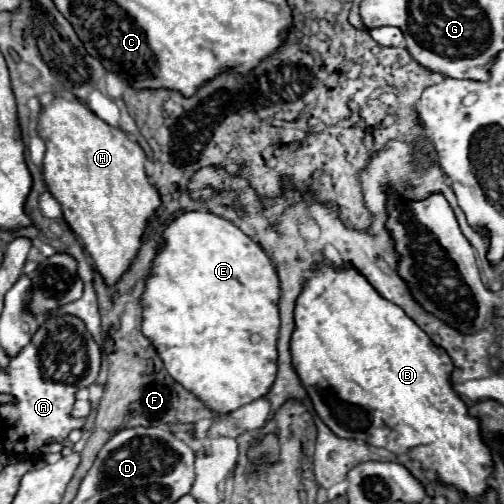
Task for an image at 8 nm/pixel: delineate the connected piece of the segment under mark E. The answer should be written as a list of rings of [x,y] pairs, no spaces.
[[[186,212],[178,220],[174,220],[166,230],[164,230],[164,242],[160,254],[154,258],[152,264],[152,274],[146,282],[146,290],[142,294],[142,306],[144,306],[144,320],[142,320],[142,332],[150,342],[154,344],[158,356],[162,358],[168,374],[180,382],[186,390],[196,394],[206,406],[216,412],[216,414],[230,414],[236,412],[238,408],[266,396],[276,380],[276,370],[278,370],[278,352],[276,352],[276,342],[278,342],[278,332],[280,332],[280,314],[278,314],[278,300],[280,300],[280,280],[276,274],[274,264],[270,258],[264,254],[264,250],[250,240],[234,222],[208,214],[208,212]]]

